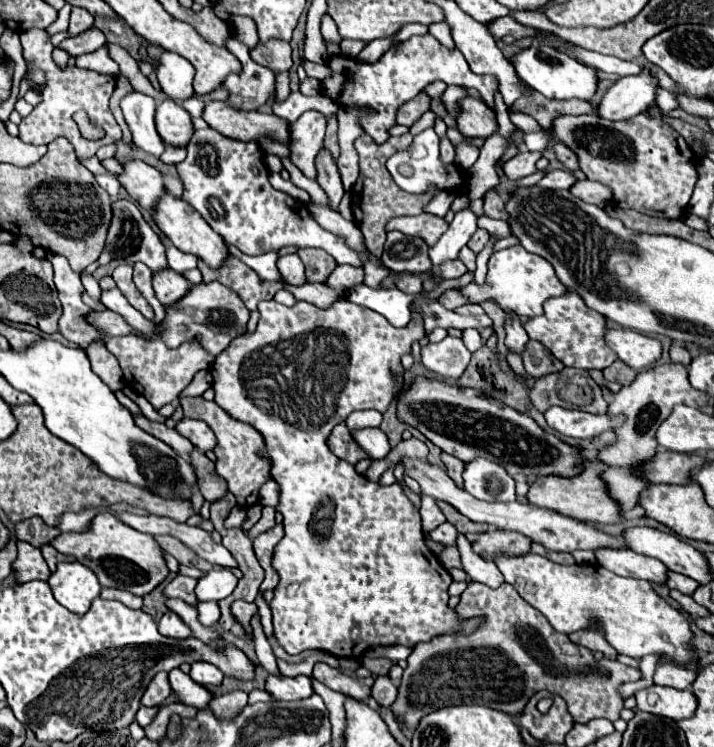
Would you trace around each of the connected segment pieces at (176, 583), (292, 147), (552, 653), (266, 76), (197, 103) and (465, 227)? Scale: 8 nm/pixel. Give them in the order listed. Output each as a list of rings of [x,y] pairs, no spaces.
[[[177,575],[167,587],[165,587],[165,595],[167,597],[177,597],[177,599],[183,599],[185,603],[189,605],[197,605],[197,597],[195,597],[195,585],[197,581],[191,579],[191,577],[185,577],[185,575]]]
[[[317,111],[303,113],[297,121],[291,123],[291,141],[289,141],[289,159],[303,171],[305,177],[315,179],[315,159],[323,149],[325,137],[325,115]]]
[[[471,581],[465,593],[461,595],[459,605],[455,607],[459,617],[471,619],[481,617],[483,623],[479,629],[475,629],[469,635],[463,633],[445,633],[443,637],[433,637],[427,643],[415,645],[413,653],[407,659],[407,669],[403,673],[403,681],[397,693],[397,701],[393,703],[393,713],[405,715],[405,723],[409,729],[415,729],[419,719],[429,715],[431,711],[437,711],[445,705],[461,705],[463,703],[475,703],[485,705],[497,711],[503,711],[507,715],[519,715],[523,713],[527,701],[541,689],[547,689],[551,693],[559,693],[569,707],[569,713],[573,715],[575,723],[589,723],[591,719],[605,717],[609,721],[619,719],[619,711],[623,709],[623,701],[617,693],[617,687],[627,681],[639,681],[641,671],[635,667],[627,667],[613,659],[595,659],[593,653],[581,645],[573,645],[565,633],[557,633],[547,625],[547,619],[543,613],[539,613],[535,607],[527,605],[515,593],[513,585],[503,583],[499,589],[491,589],[483,583]]]
[[[229,33],[225,47],[241,61],[241,71],[231,73],[225,79],[225,87],[229,89],[229,99],[227,105],[235,109],[259,109],[263,107],[271,95],[275,93],[275,75],[271,69],[257,65],[249,57],[249,47],[243,45],[239,39]]]
[[[187,99],[187,101],[183,103],[183,109],[187,109],[187,111],[191,113],[191,119],[193,119],[193,123],[197,123],[197,121],[199,121],[203,107],[205,107],[205,103],[203,103],[201,99]]]
[[[469,207],[461,213],[455,215],[453,223],[449,225],[449,229],[441,235],[441,239],[429,249],[429,259],[433,263],[431,271],[429,271],[429,277],[439,283],[441,281],[441,269],[439,265],[443,261],[449,261],[449,259],[457,259],[461,247],[467,245],[467,241],[471,239],[471,235],[477,231],[477,215],[473,215],[469,211]]]

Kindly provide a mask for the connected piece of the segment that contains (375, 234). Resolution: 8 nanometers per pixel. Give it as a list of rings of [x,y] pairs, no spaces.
[[[405,133],[401,137],[391,137],[387,143],[383,143],[381,147],[367,135],[363,135],[359,139],[359,147],[357,153],[359,153],[359,179],[357,183],[353,185],[353,195],[351,195],[351,201],[353,201],[353,215],[355,215],[355,223],[359,225],[365,241],[367,241],[367,249],[375,255],[375,257],[381,257],[383,253],[383,243],[385,243],[385,223],[393,217],[401,217],[401,215],[419,215],[423,213],[423,207],[431,201],[433,195],[437,195],[439,191],[429,191],[425,195],[413,195],[413,193],[407,193],[403,189],[399,189],[399,185],[395,185],[395,181],[389,177],[389,171],[385,169],[385,161],[401,151],[401,149],[407,149],[411,145],[411,139],[413,135],[411,133]]]

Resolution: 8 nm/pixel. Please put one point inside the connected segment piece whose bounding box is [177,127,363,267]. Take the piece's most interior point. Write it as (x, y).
(218, 171)

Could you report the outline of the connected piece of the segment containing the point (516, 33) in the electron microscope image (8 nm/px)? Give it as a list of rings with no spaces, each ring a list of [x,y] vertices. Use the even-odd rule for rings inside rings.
[[[501,17],[497,21],[493,21],[489,25],[489,31],[493,33],[493,37],[505,37],[505,35],[513,35],[515,39],[523,39],[523,37],[537,37],[539,31],[537,29],[529,29],[521,23],[517,23],[513,17]]]

